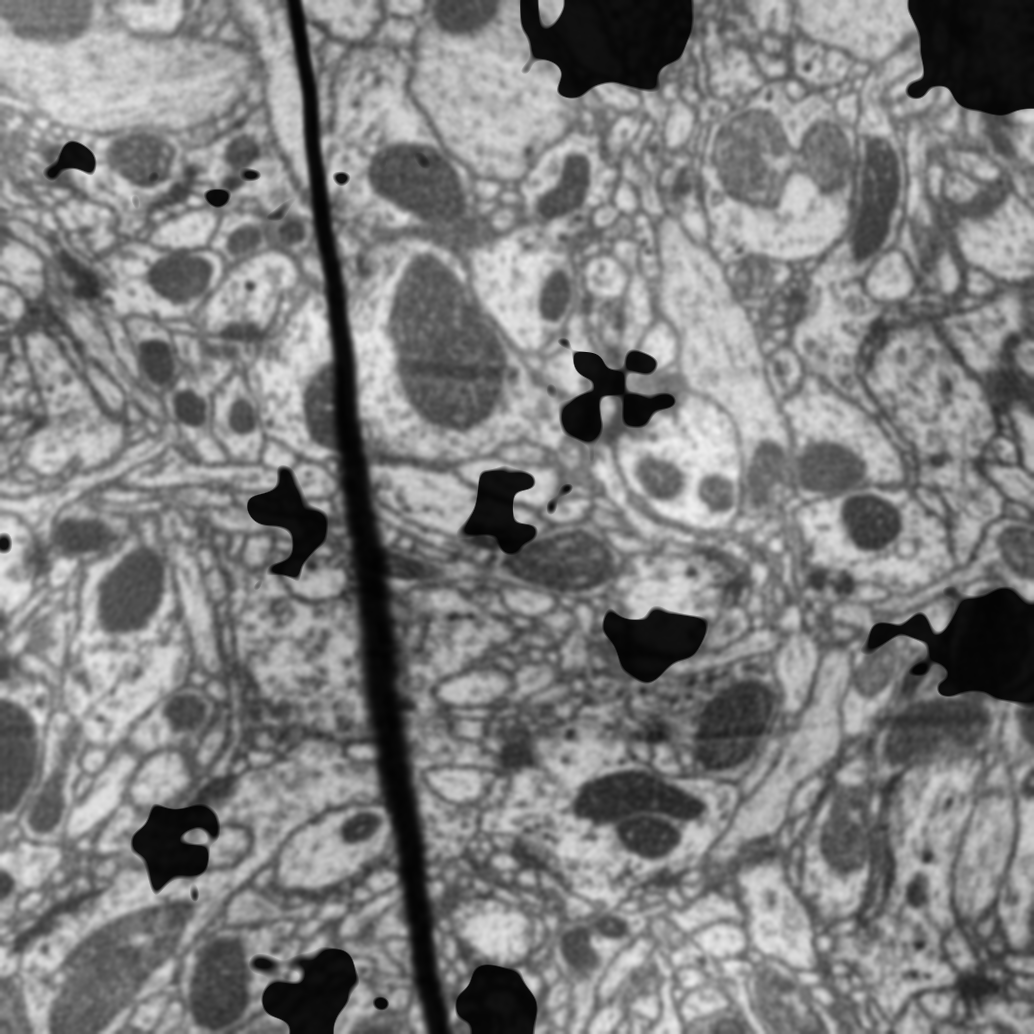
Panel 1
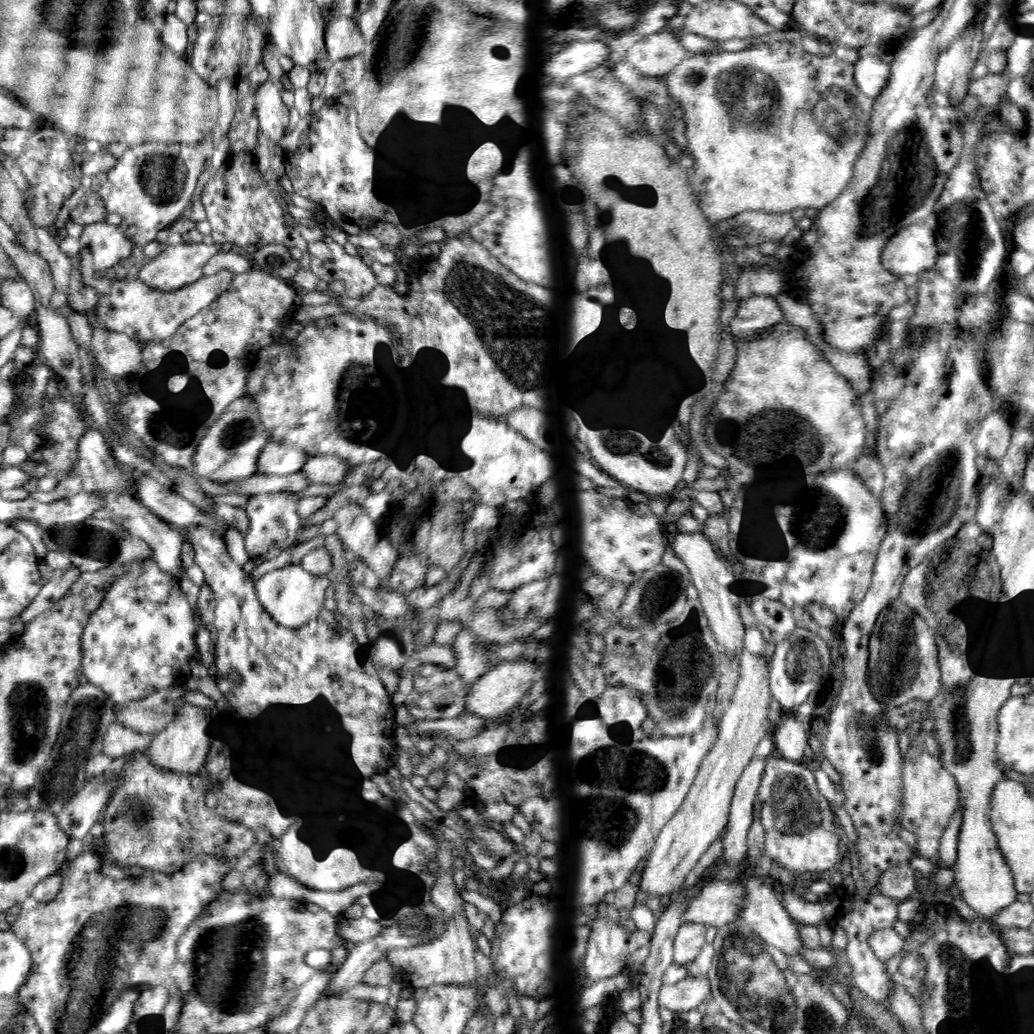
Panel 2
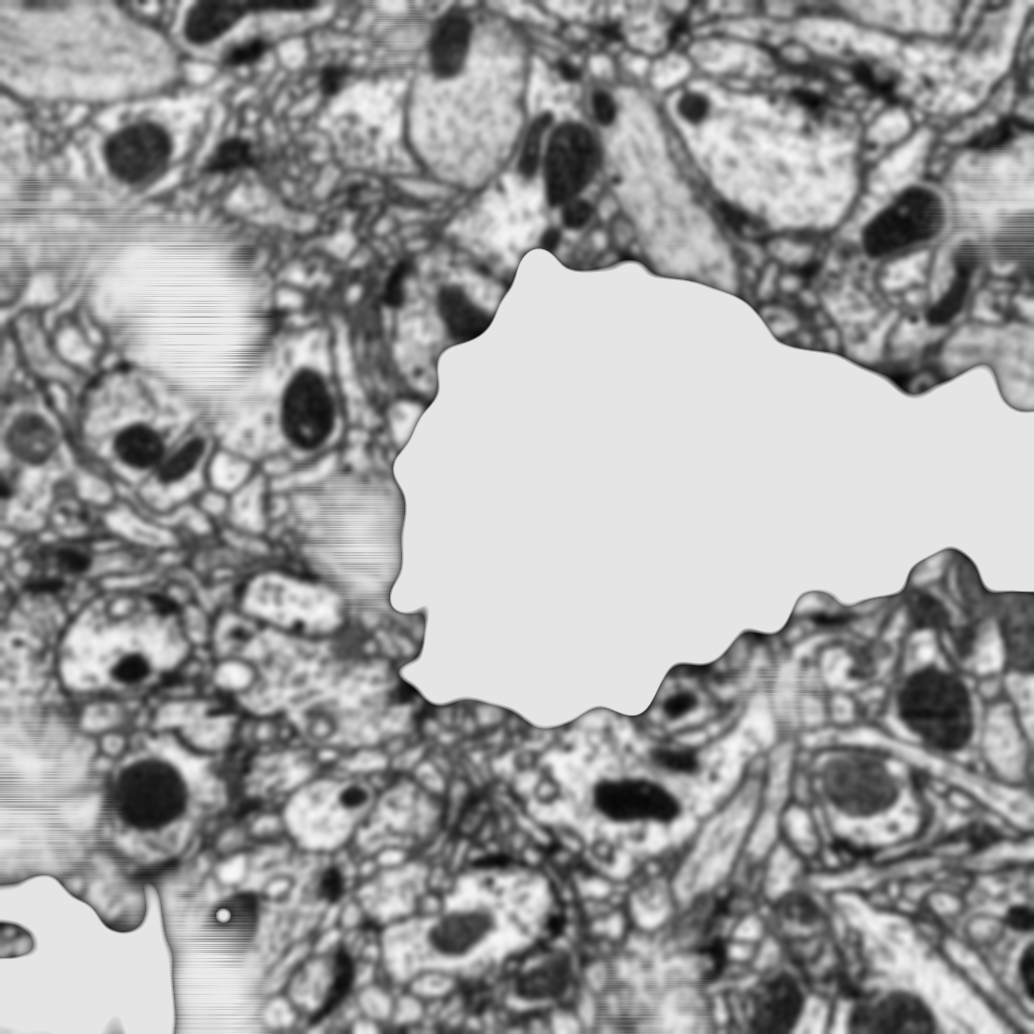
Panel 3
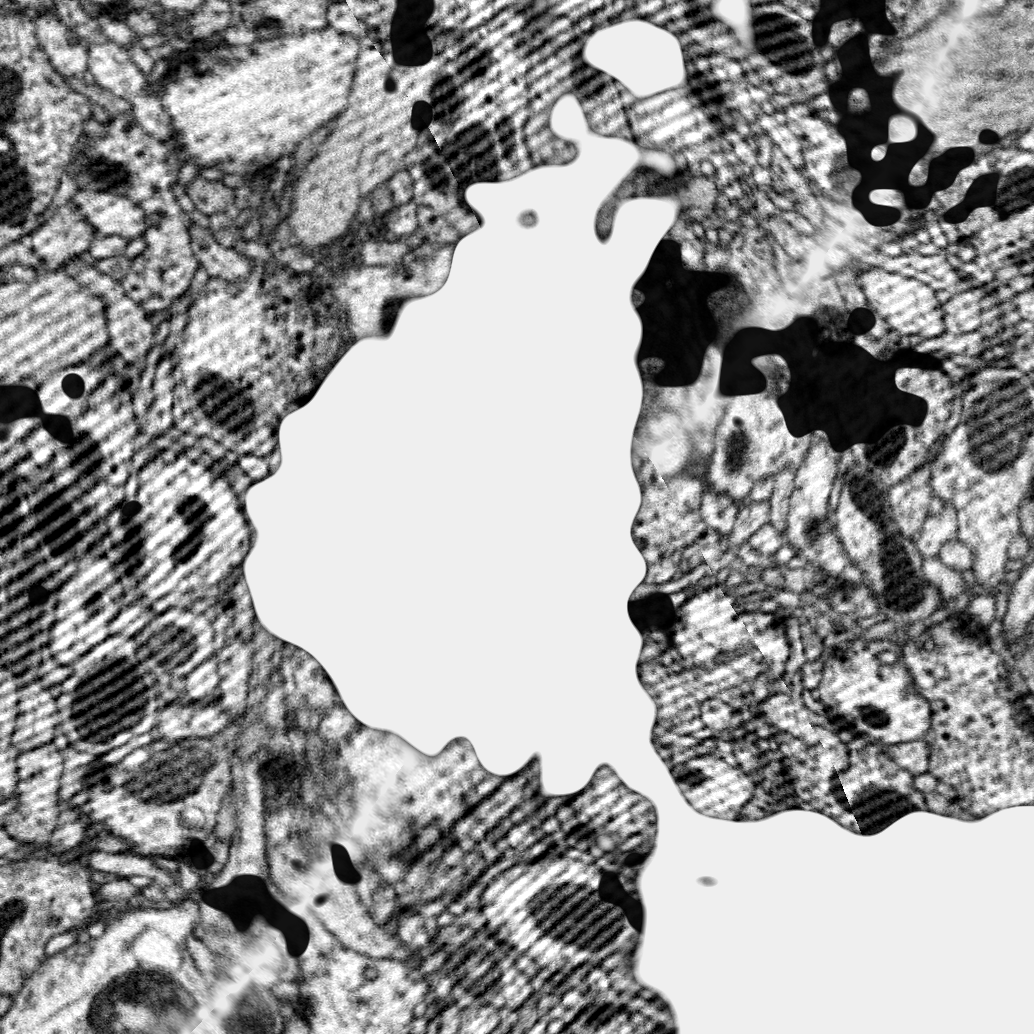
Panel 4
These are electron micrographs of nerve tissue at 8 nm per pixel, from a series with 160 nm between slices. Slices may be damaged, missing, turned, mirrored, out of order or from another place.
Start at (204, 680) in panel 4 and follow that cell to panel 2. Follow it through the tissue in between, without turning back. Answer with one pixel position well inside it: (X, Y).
(792, 738)

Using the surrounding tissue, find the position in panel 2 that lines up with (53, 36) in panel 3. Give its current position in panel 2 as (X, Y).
(99, 75)

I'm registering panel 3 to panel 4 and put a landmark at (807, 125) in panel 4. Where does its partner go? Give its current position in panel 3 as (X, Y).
(198, 90)

